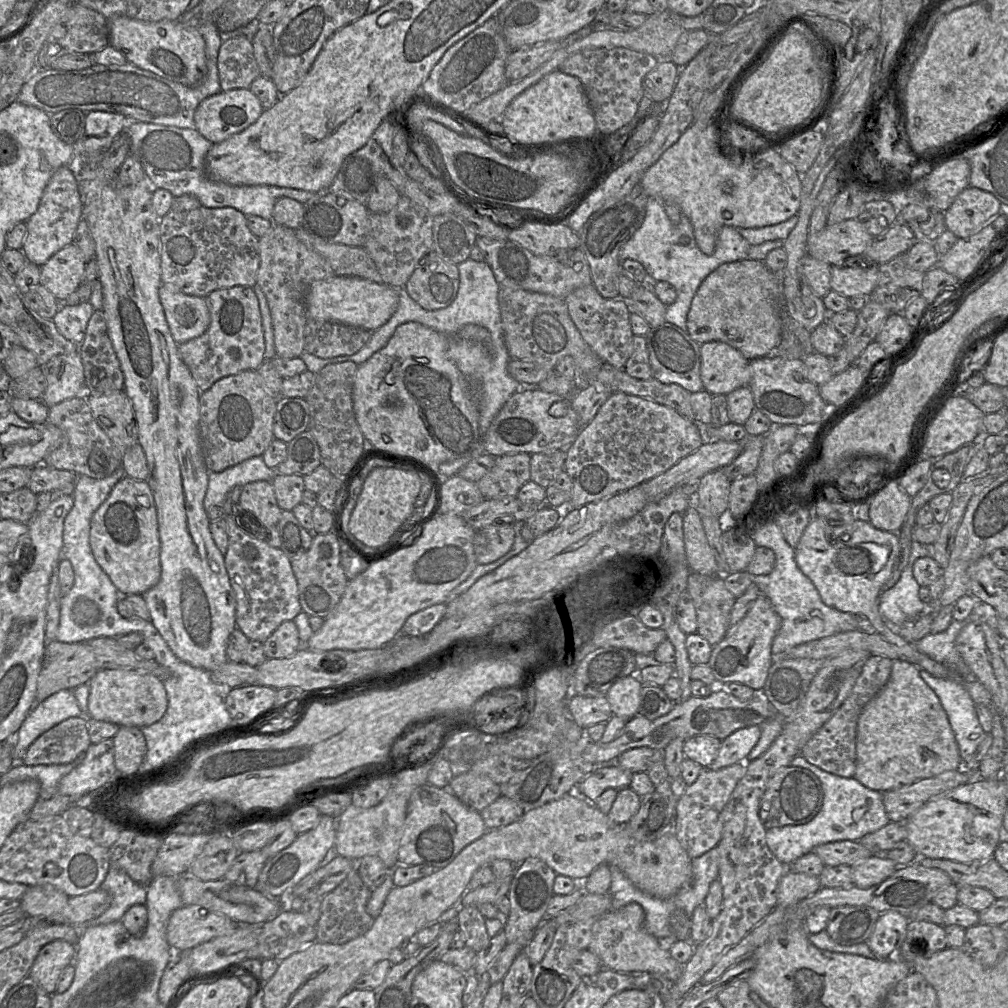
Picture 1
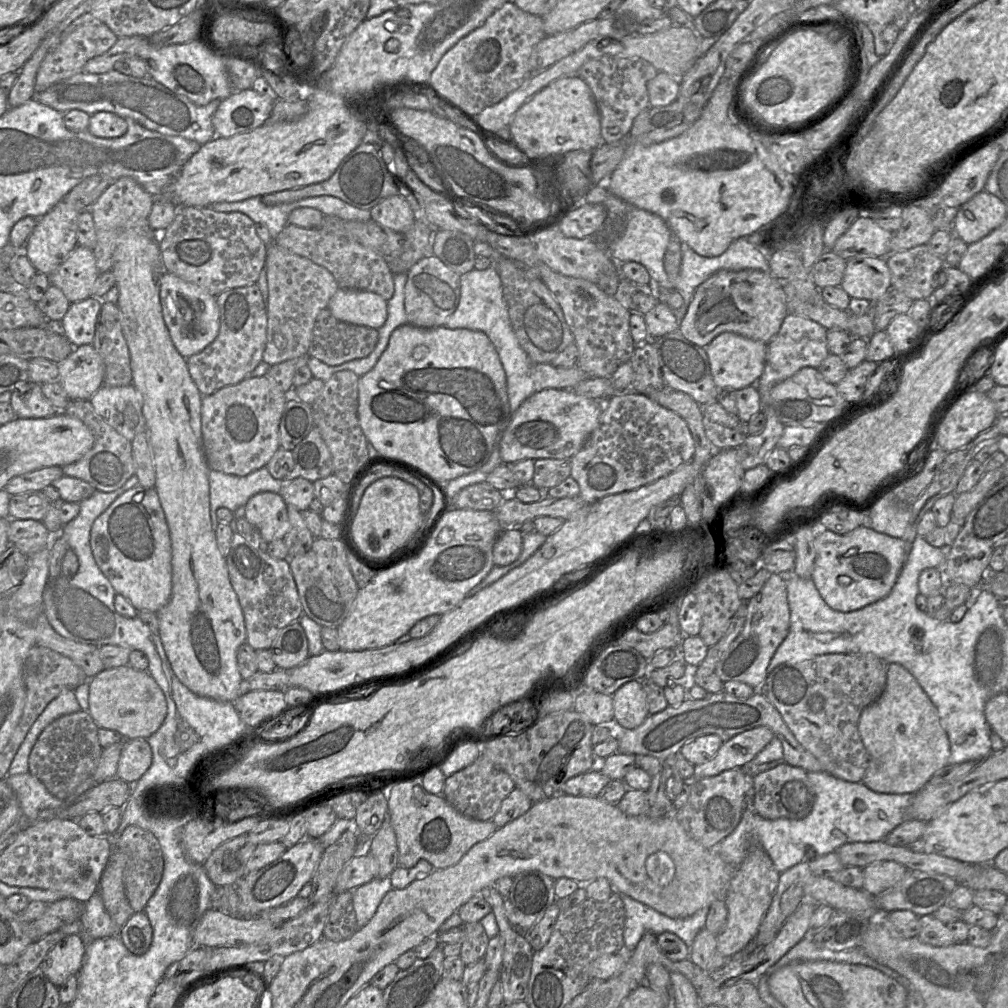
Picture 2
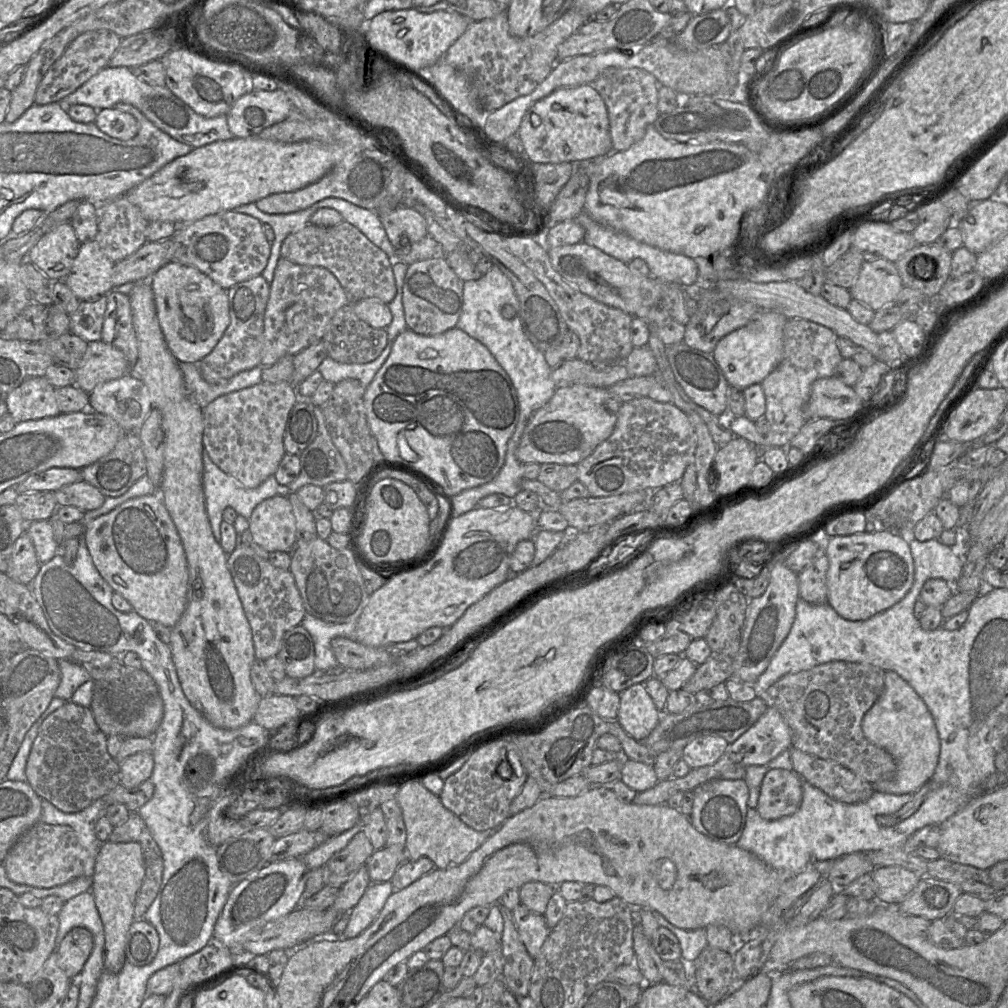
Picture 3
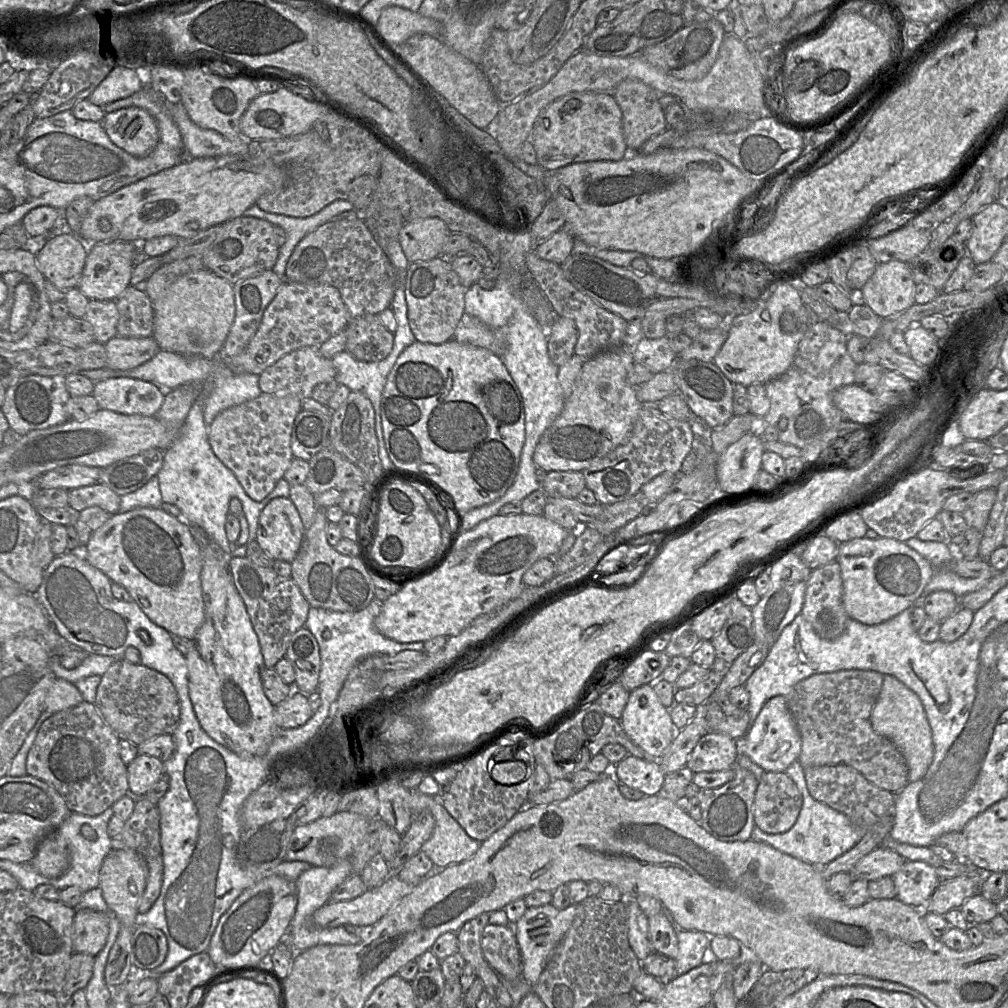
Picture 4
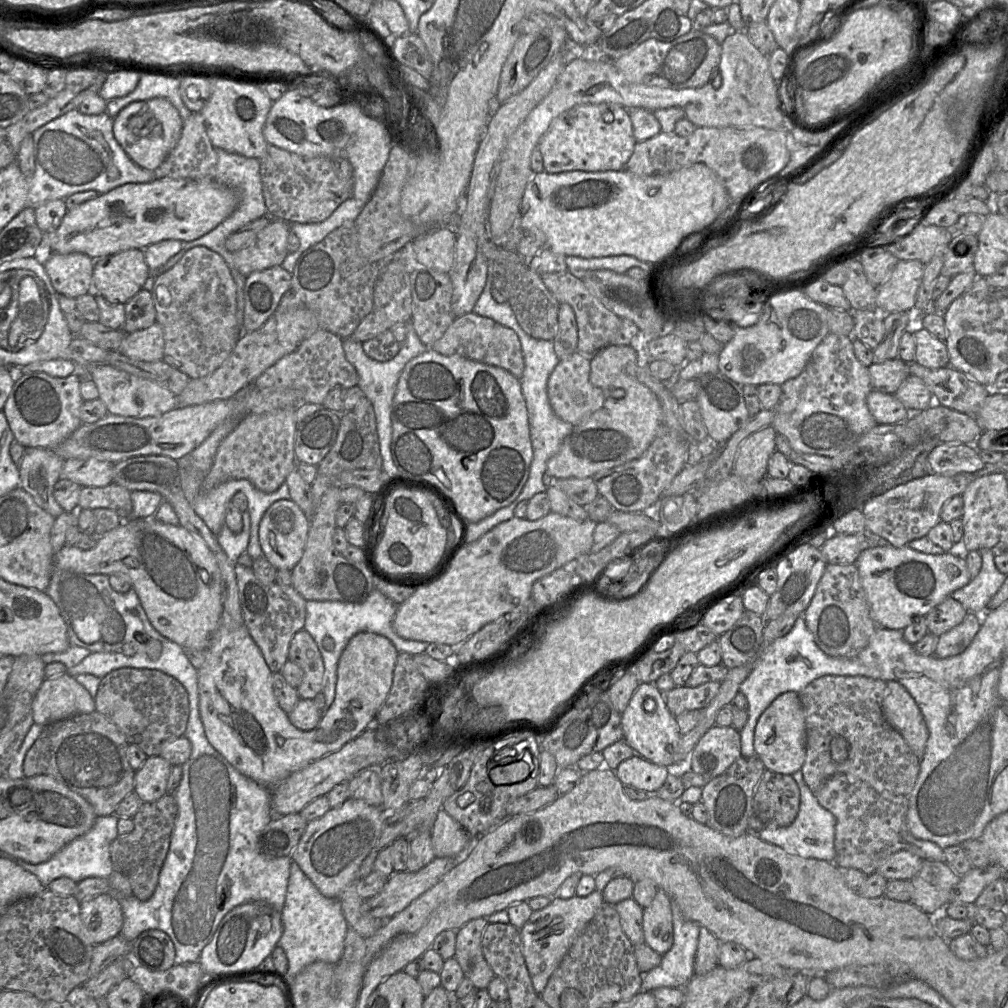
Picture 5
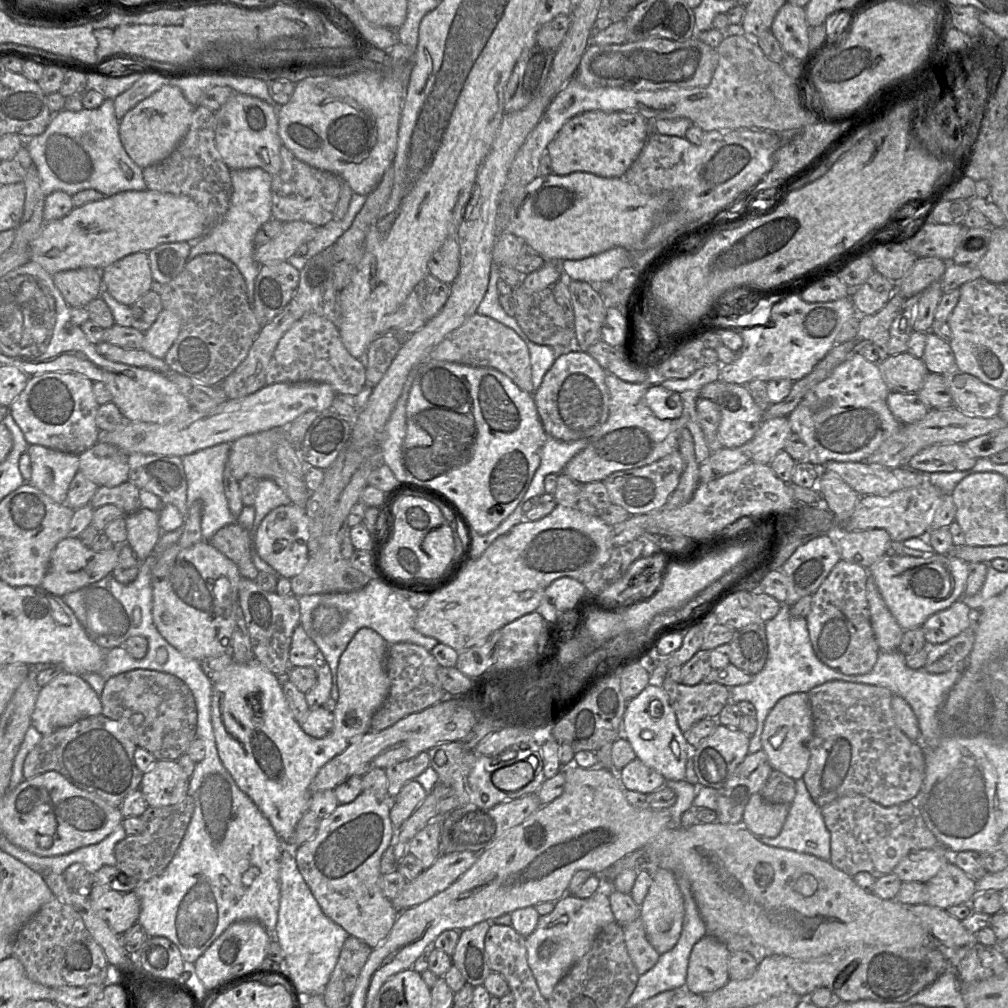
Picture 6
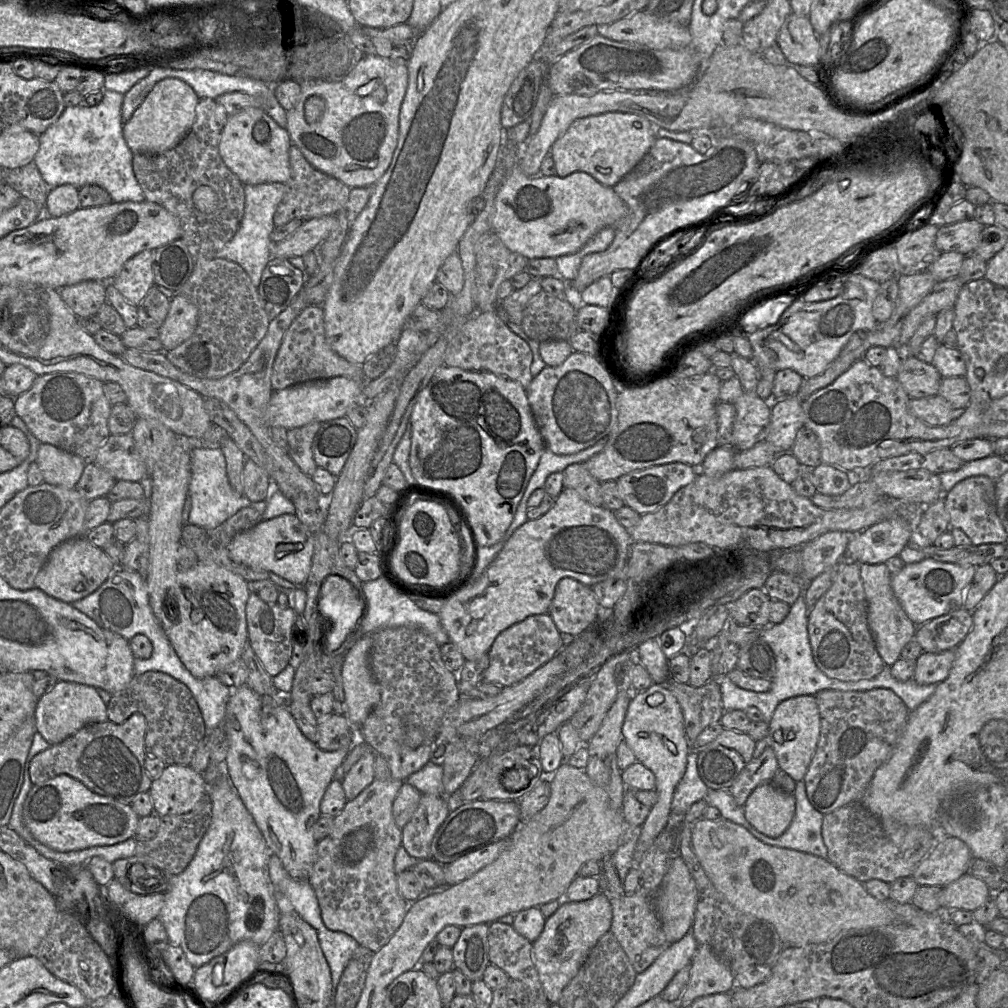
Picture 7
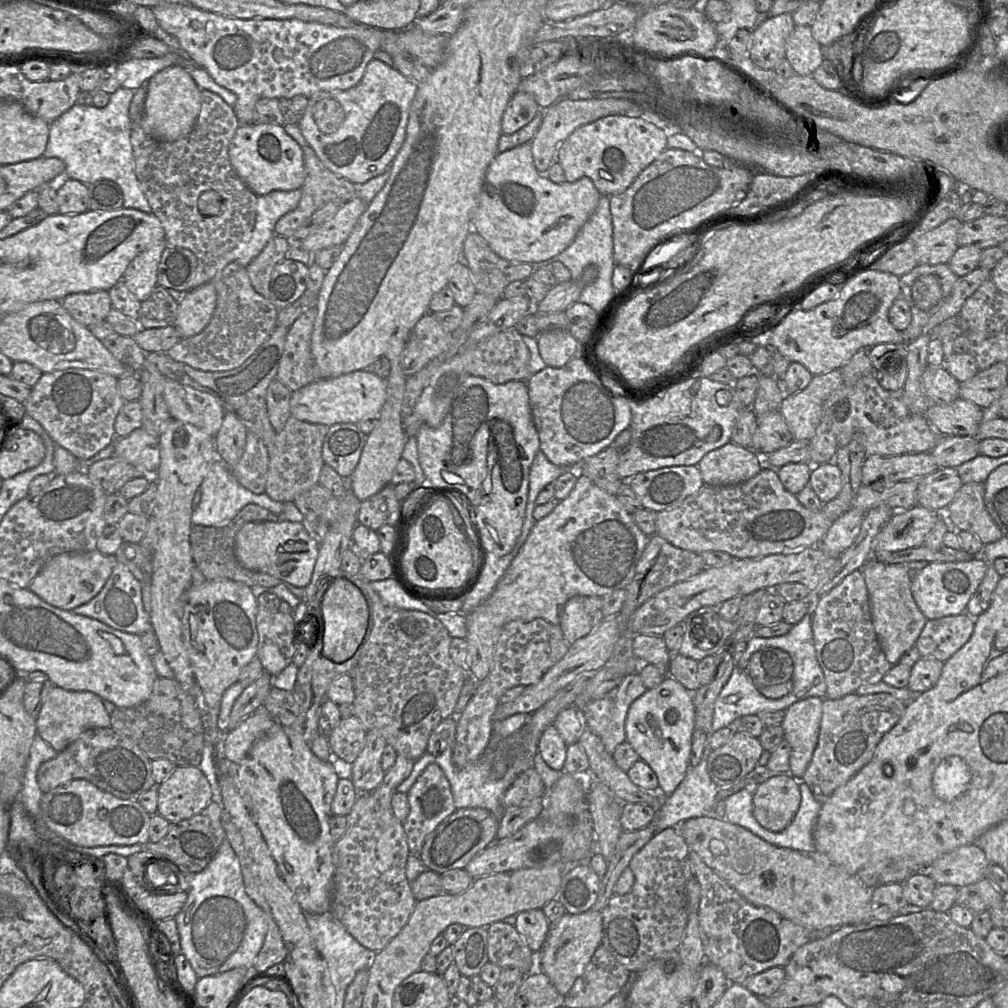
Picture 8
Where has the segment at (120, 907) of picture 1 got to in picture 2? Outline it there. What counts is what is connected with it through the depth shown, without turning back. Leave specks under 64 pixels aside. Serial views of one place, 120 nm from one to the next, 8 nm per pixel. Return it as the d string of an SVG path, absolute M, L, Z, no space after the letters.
M98 890L84 903L84 913L80 920L84 934L90 939L119 935L122 929L112 921Z

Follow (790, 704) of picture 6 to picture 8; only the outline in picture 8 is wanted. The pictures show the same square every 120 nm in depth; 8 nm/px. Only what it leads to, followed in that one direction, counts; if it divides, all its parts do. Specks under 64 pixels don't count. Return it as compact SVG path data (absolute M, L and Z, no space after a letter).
M809 697L793 703L784 711L780 726L784 739L791 746L789 773L801 780L817 746L822 717L819 697Z

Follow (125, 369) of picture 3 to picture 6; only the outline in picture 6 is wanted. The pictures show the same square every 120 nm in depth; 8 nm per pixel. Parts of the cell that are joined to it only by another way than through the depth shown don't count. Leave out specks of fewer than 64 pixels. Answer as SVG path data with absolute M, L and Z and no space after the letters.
M163 309L151 327L144 332L141 349L163 359L178 337L181 326L181 319L176 313Z

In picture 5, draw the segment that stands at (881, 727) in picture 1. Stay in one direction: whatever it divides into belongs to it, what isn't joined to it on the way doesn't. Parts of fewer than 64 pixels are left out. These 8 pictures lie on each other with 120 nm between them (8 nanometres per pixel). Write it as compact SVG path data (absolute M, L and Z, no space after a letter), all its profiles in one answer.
M887 681L886 686L882 702L883 715L921 761L929 737L923 714L914 698L901 684Z

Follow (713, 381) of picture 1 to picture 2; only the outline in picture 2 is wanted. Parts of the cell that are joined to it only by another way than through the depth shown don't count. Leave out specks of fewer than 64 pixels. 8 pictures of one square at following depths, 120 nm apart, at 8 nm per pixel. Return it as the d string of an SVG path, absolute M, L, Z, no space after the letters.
M723 332L712 340L705 351L715 385L719 389L740 390L756 385L761 377L765 366L767 343L733 332Z

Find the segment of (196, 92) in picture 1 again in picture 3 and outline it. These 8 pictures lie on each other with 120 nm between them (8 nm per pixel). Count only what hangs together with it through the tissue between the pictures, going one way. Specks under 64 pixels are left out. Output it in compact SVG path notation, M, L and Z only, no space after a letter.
M105 67L101 69L59 103L66 107L83 104L96 110L102 110L104 108L113 108L119 102L133 105L160 130L177 141L190 145L193 149L218 140L234 138L229 129L226 115L211 118L201 116L175 96L166 86L149 85L137 78L128 67Z

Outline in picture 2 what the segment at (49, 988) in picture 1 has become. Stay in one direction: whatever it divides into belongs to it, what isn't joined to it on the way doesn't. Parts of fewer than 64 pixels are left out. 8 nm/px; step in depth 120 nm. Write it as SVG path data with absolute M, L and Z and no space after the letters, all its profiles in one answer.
M70 934L59 941L46 955L40 967L55 986L62 986L72 975L78 975L86 943L81 936Z

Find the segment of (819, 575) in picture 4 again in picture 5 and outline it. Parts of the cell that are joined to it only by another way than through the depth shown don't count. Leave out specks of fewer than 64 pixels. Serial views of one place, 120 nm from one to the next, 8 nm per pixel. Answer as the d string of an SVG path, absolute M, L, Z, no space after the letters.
M827 564L815 593L803 612L805 624L818 647L828 656L852 658L869 643L877 625L870 617L858 569L854 564Z

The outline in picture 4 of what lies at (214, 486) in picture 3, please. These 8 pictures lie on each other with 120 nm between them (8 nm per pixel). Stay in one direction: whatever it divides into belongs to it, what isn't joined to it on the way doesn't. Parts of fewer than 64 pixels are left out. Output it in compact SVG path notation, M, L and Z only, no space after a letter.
M203 395L192 405L178 435L164 451L163 464L156 477L162 502L175 505L184 521L192 527L200 527L210 541L216 543L228 556L233 544L227 539L225 522L232 498L239 499L242 504L243 514L248 522L250 542L256 540L259 516L265 506L276 497L290 497L290 484L284 478L260 502L252 500L246 494L234 473L218 459L211 448L203 414Z

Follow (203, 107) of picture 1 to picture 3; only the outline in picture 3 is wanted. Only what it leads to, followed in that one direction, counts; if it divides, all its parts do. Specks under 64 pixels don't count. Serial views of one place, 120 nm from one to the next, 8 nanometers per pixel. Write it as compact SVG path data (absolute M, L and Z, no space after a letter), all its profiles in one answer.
M277 88L274 91L253 90L239 97L226 114L227 123L234 137L257 136L265 128L283 121L291 110L291 102L286 93Z

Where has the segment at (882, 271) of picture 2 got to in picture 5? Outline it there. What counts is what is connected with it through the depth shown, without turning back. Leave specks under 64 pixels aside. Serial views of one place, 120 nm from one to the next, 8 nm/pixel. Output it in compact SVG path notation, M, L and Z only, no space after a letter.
M899 260L890 277L877 286L876 304L881 314L914 313L916 296L924 273L919 260Z

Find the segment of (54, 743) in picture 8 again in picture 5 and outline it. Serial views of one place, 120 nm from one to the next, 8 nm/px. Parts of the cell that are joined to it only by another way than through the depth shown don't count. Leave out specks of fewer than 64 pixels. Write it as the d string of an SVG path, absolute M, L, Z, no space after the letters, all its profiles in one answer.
M66 673L45 678L32 704L33 721L41 726L95 710L94 698Z

